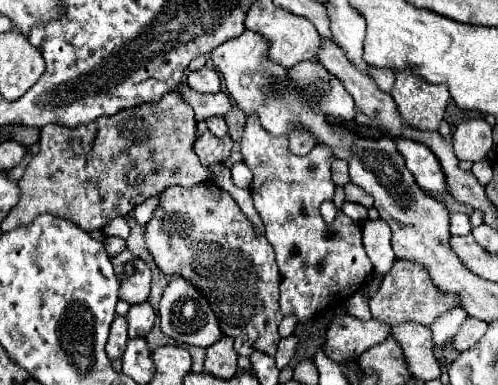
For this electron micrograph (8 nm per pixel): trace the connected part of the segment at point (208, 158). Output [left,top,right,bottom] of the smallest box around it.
[194,130,232,166]

